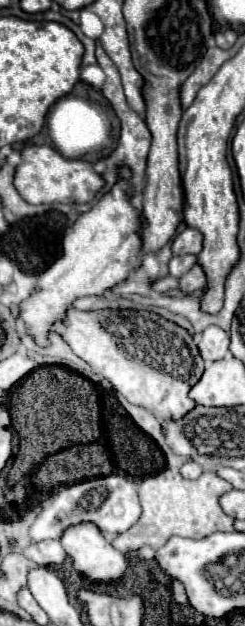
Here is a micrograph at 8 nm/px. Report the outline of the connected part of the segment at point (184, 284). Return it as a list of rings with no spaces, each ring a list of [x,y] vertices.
[[[194,265],[186,275],[178,279],[178,291],[184,295],[198,295],[206,287],[206,277],[200,265]]]

